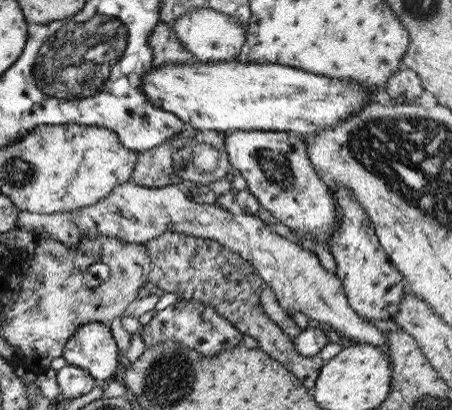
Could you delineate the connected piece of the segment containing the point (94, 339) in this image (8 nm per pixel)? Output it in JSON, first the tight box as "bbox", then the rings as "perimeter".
{"bbox":[61,322,121,383],"perimeter":[[[86,322],[64,343],[61,356],[67,365],[85,370],[96,383],[117,376],[121,359],[108,324]]]}

